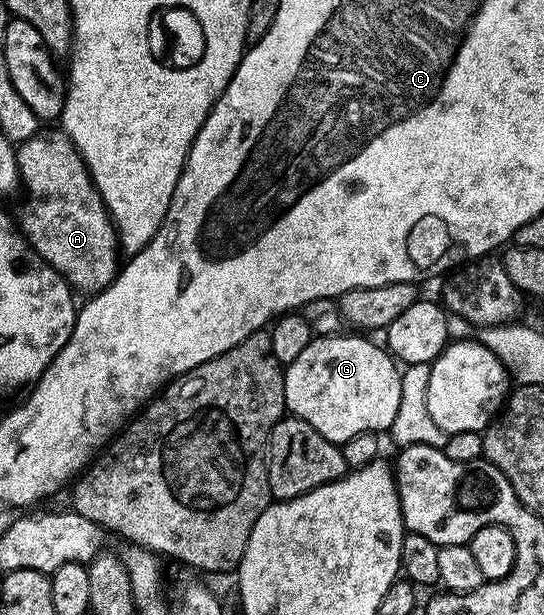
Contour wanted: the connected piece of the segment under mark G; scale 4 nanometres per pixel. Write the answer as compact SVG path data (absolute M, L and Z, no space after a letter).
M366 335L346 336L314 337L308 343L308 347L304 347L304 351L300 351L298 358L284 369L286 374L284 395L287 410L293 416L304 419L304 423L316 427L316 431L320 431L320 435L324 435L324 439L328 439L339 447L345 445L348 439L361 433L378 433L389 430L392 419L396 419L396 411L400 411L404 384L403 374L400 372L395 358L381 344L373 345L366 338L369 336Z

